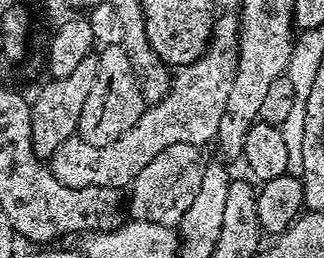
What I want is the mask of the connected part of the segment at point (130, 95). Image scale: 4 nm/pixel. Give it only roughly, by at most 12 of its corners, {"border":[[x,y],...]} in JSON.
{"border":[[122,44],[103,46],[77,131],[91,148],[145,109]]}

